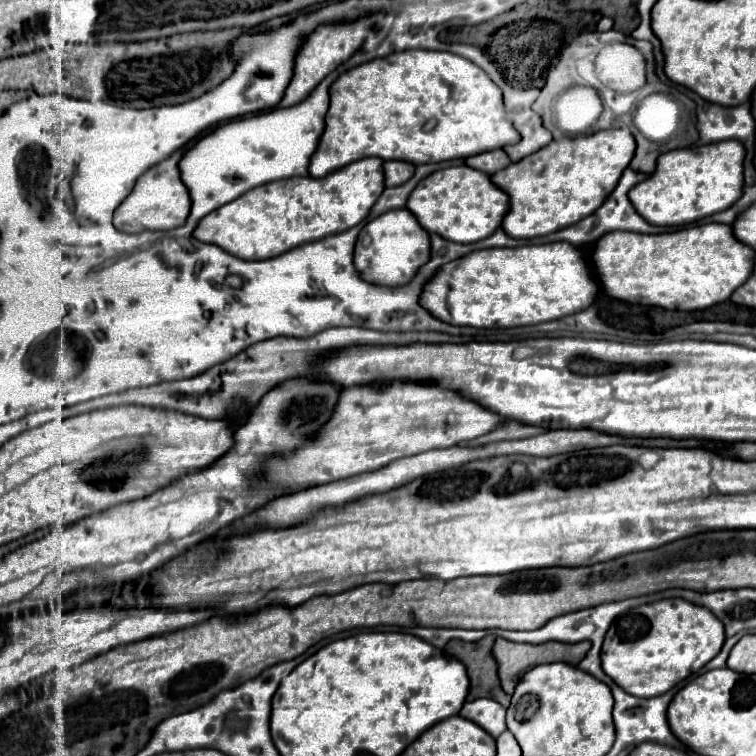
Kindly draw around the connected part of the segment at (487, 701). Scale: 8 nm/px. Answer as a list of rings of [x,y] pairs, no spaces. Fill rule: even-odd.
[[[477,698],[473,702],[465,702],[459,714],[463,718],[479,724],[493,738],[497,738],[501,732],[505,732],[505,708],[491,698]]]

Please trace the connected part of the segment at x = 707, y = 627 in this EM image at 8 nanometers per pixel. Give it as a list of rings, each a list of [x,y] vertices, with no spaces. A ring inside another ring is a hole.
[[[681,598],[659,600],[637,606],[611,624],[601,648],[601,666],[625,692],[653,698],[697,674],[719,654],[723,640],[723,624],[709,610]]]

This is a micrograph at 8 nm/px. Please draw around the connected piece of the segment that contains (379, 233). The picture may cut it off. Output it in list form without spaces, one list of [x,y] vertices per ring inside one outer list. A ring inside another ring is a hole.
[[[407,208],[389,210],[365,224],[355,244],[355,268],[361,272],[363,280],[373,280],[373,284],[407,284],[425,260],[429,260],[429,234],[417,224]]]

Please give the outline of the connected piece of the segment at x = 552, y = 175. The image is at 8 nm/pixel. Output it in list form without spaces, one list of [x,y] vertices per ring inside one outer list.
[[[611,126],[589,136],[563,136],[541,150],[509,164],[491,176],[491,182],[509,196],[509,212],[501,228],[513,238],[537,238],[557,232],[593,208],[613,192],[617,176],[629,166],[635,152],[635,140],[627,126]]]

